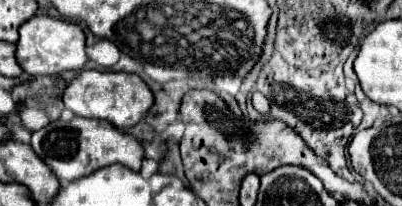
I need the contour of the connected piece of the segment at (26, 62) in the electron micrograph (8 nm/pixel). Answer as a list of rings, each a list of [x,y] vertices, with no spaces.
[[[31,17],[19,29],[17,41],[17,61],[31,75],[55,75],[63,71],[83,69],[87,63],[85,53],[85,33],[77,23],[55,19],[55,17]]]

